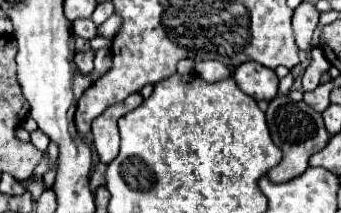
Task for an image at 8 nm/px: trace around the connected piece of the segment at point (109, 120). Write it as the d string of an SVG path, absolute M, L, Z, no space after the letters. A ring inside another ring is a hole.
M133 93L125 101L107 107L93 121L93 129L91 129L93 131L93 145L95 145L97 153L99 153L101 163L107 165L119 153L119 129L117 129L119 117L125 115L125 113L129 113L129 111L133 111L141 103L143 103L143 97L139 93Z

